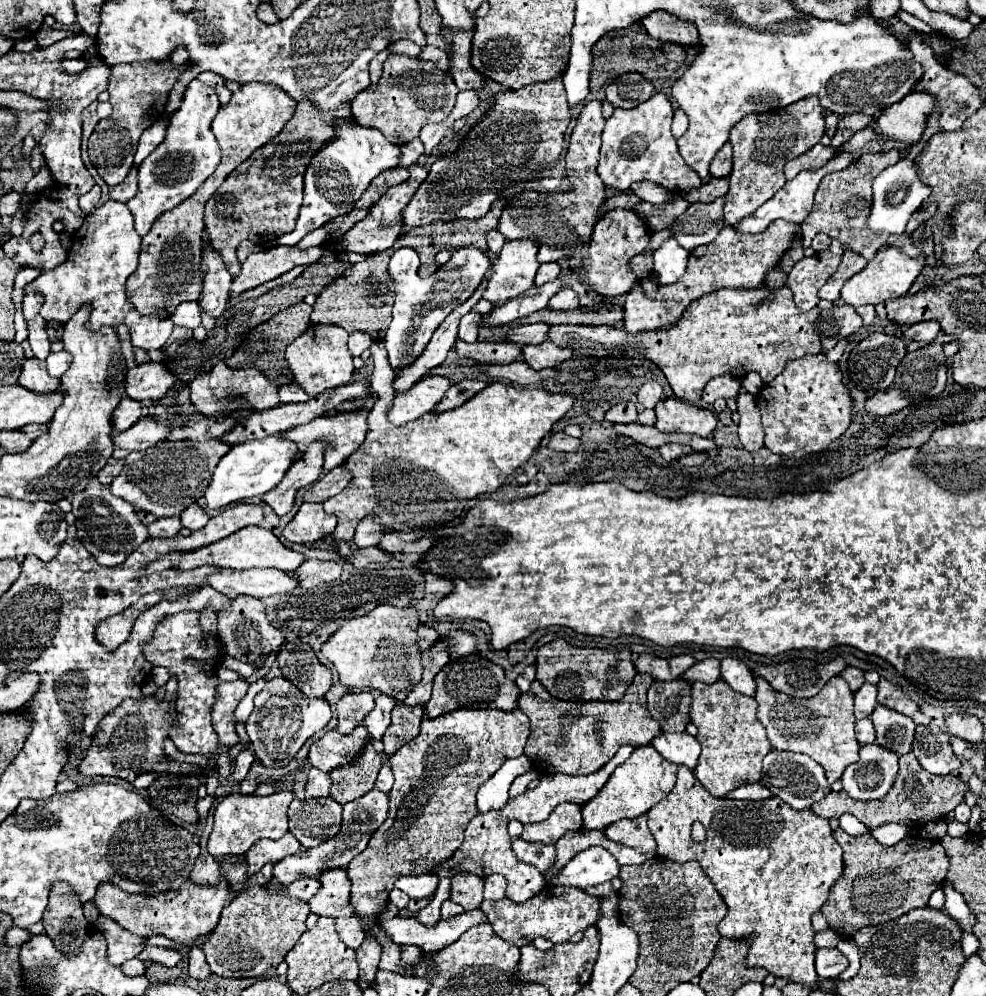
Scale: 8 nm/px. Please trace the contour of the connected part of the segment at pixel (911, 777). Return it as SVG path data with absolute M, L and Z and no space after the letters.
M909 752L899 758L899 774L885 798L861 802L861 800L853 800L851 796L847 796L847 792L841 790L841 792L827 794L823 800L815 802L811 808L815 814L819 814L823 818L839 818L841 814L849 812L849 814L857 816L857 820L863 822L867 828L877 828L887 822L895 822L895 824L903 824L903 826L913 826L917 822L917 826L923 826L927 822L943 820L949 812L953 812L955 806L959 806L963 802L965 792L967 792L967 786L957 776L929 774L927 770L921 768L915 754Z

